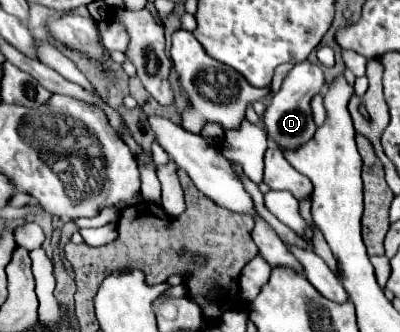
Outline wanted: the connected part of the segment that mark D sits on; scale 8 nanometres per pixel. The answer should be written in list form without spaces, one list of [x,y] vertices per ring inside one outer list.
[[[299,63],[287,73],[281,89],[273,95],[271,105],[267,107],[267,111],[263,115],[263,127],[269,135],[269,139],[275,141],[273,145],[285,147],[285,149],[295,149],[313,137],[315,123],[313,123],[313,113],[311,113],[309,103],[323,89],[323,85],[325,85],[325,75],[319,65]]]

